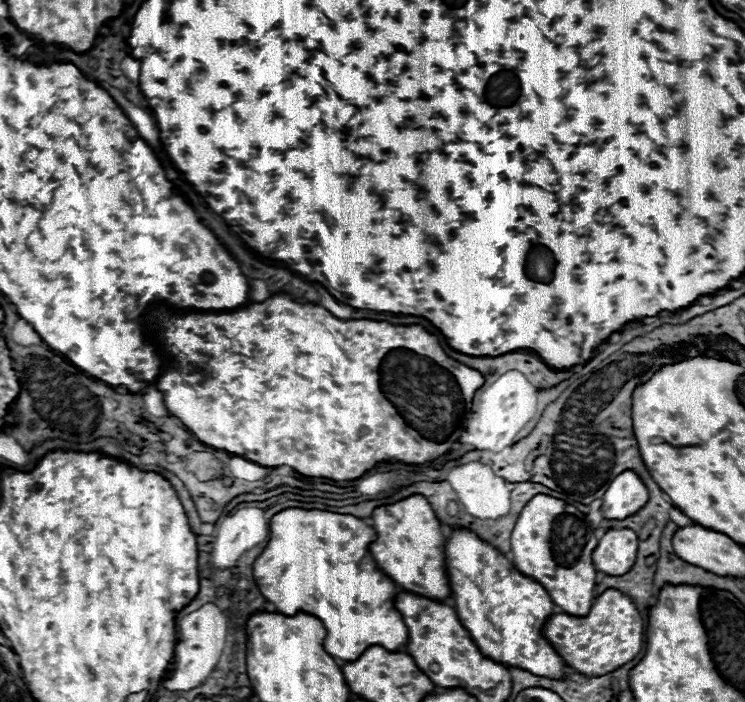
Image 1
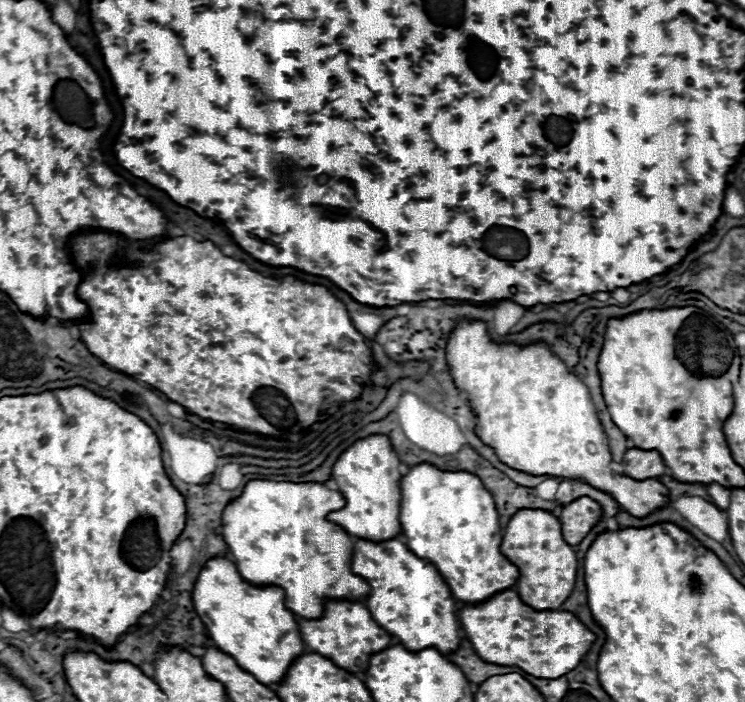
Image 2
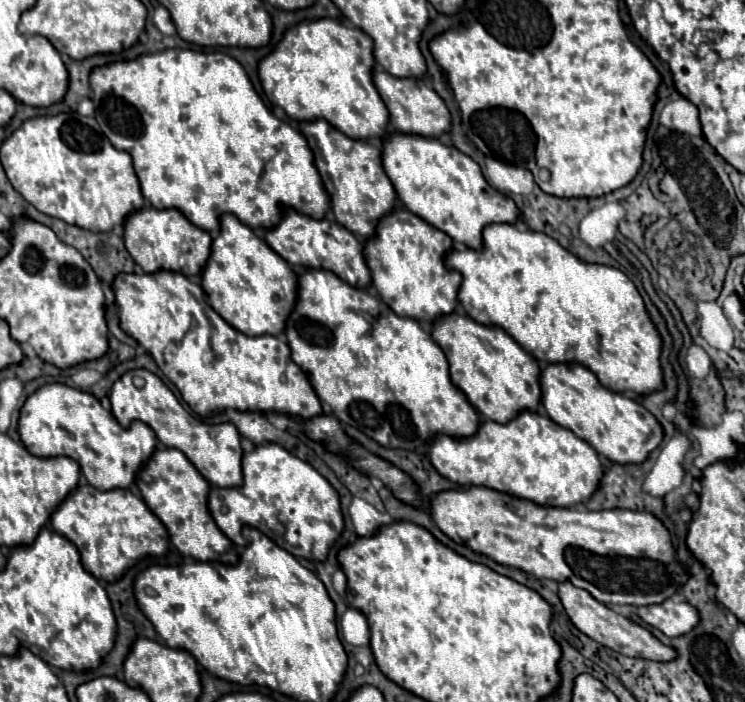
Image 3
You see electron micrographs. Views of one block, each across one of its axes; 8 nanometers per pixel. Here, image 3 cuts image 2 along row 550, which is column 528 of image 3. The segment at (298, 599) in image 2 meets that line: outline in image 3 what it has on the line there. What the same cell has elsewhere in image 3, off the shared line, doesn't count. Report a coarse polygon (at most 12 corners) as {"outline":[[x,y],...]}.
{"outline":[[512,224],[452,250],[458,300],[546,364],[664,388],[634,282]]}

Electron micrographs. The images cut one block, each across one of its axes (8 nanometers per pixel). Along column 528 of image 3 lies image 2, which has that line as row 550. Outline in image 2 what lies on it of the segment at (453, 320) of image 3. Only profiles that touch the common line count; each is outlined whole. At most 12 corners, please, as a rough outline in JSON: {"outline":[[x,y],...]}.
{"outline":[[356,540],[372,618],[408,650],[458,650],[448,584],[400,540]]}

